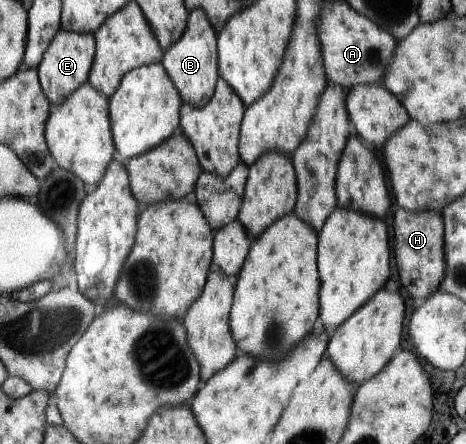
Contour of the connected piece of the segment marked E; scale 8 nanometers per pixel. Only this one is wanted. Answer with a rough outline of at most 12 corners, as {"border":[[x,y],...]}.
{"border":[[61,29],[37,66],[52,108],[88,83],[94,34]]}

